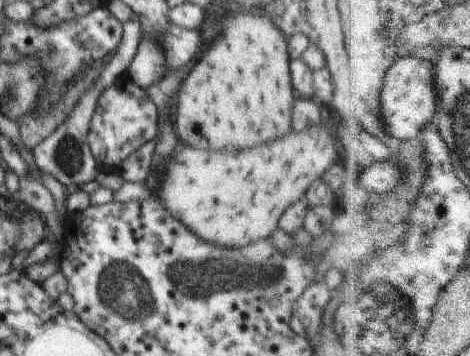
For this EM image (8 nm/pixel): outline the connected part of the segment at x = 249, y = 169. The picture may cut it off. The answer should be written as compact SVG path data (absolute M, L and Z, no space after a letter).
M332 115L326 120L324 128L304 134L292 132L282 140L238 154L184 148L168 160L164 180L158 188L159 200L174 218L210 244L242 248L270 238L278 228L280 216L286 217L288 208L300 200L310 182L323 177L340 161L335 132L339 122Z

